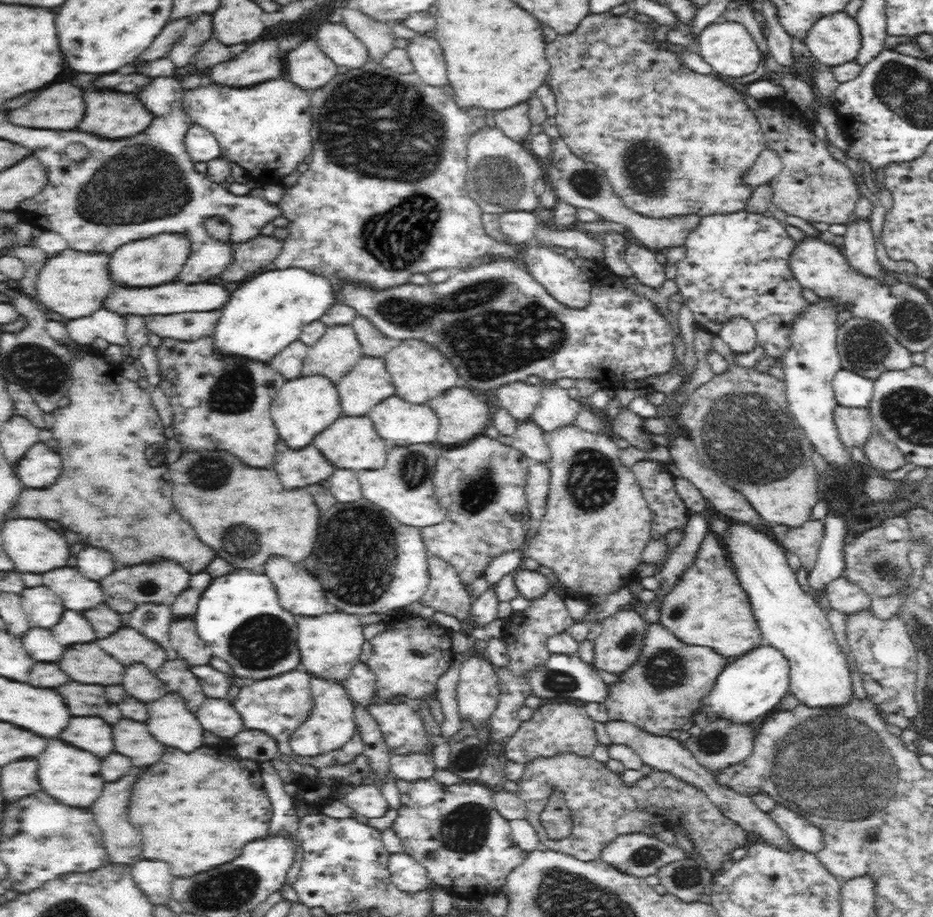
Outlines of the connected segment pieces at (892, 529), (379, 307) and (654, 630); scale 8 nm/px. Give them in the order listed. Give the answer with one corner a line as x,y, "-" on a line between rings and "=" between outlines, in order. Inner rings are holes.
906,516
883,520
878,526
872,526
856,534
850,542
842,546
842,561
844,561
842,576
861,586
871,597
894,594
906,584
906,576
910,572
906,556
914,538
910,521
-
870,548
879,548
879,551
873,557
868,557
866,550
=
490,260
488,262
482,262
470,266
468,269
463,271
456,271
451,273
450,278
443,283
434,283
431,285
413,285
405,284
398,288
393,288
389,291
382,291
380,294
375,294
370,289
364,289
364,287
346,287
344,291
343,304
354,308
357,311
358,316
362,316
368,319
388,340
398,343
400,341
407,340
418,340
430,344
430,347
440,352
444,359
448,361
454,369
456,374
460,378
461,384
464,384
464,388
468,390
496,390
500,387
515,382
525,382
529,376
538,376
544,383
554,383
560,378
570,378
570,380
580,380
581,378
588,378
588,380
594,380
601,388
612,390
620,390
620,388
626,388
627,384
634,385
636,389
640,387
648,387
651,382
658,377
664,375
676,375
680,377
680,385
686,380
686,374
684,374
684,362
680,360
680,356
676,354
676,336
680,338
680,332
678,328
672,326
672,322
664,317
664,314
658,310
656,304
640,294
636,294
630,287
629,279
625,279
622,276
613,273
609,270
609,267
596,266
594,268
595,275
593,279
595,283
591,286
590,284
590,297
586,304
586,307
568,307
562,305
560,302
556,302
554,297
550,295
550,292
546,290
543,284
540,284
539,280
536,280
525,268
523,264
516,264
512,260
502,260
502,262
496,262
496,260
=
650,624
645,638
642,660
636,663
634,668
630,668
630,672
621,676
621,683
610,685
611,699
608,699
605,706
610,721
626,722
651,735
666,736
670,730
680,730
683,725
691,721
701,702
700,698
710,692
718,674
725,670
727,661
710,648
683,644
676,635
662,625

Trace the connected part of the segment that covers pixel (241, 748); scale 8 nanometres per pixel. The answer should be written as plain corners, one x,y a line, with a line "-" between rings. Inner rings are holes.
245,729
232,738
237,754
259,764
280,757
280,747
277,738
268,732

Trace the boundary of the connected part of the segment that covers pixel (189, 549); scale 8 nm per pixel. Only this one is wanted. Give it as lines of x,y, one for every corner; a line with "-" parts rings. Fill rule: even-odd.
85,346
81,348
82,356
73,356
70,403
53,413
55,423
51,430
52,438
58,442
55,452
60,458
60,476
46,488
24,488
10,518
56,520
65,530
80,534
88,544
110,552
118,564
170,558
192,573
202,572
214,559
214,552
198,538
191,524
175,507
168,466
150,467
144,456
148,446
166,442
165,427
152,405
150,389
142,389
136,381
122,377
118,367
106,362
101,352
85,353

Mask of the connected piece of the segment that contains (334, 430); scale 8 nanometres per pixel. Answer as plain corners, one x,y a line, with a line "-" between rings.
341,416
329,429
317,436
313,446
334,468
352,471
377,471
381,469
386,464
387,452
390,449
385,441
379,438
369,416

